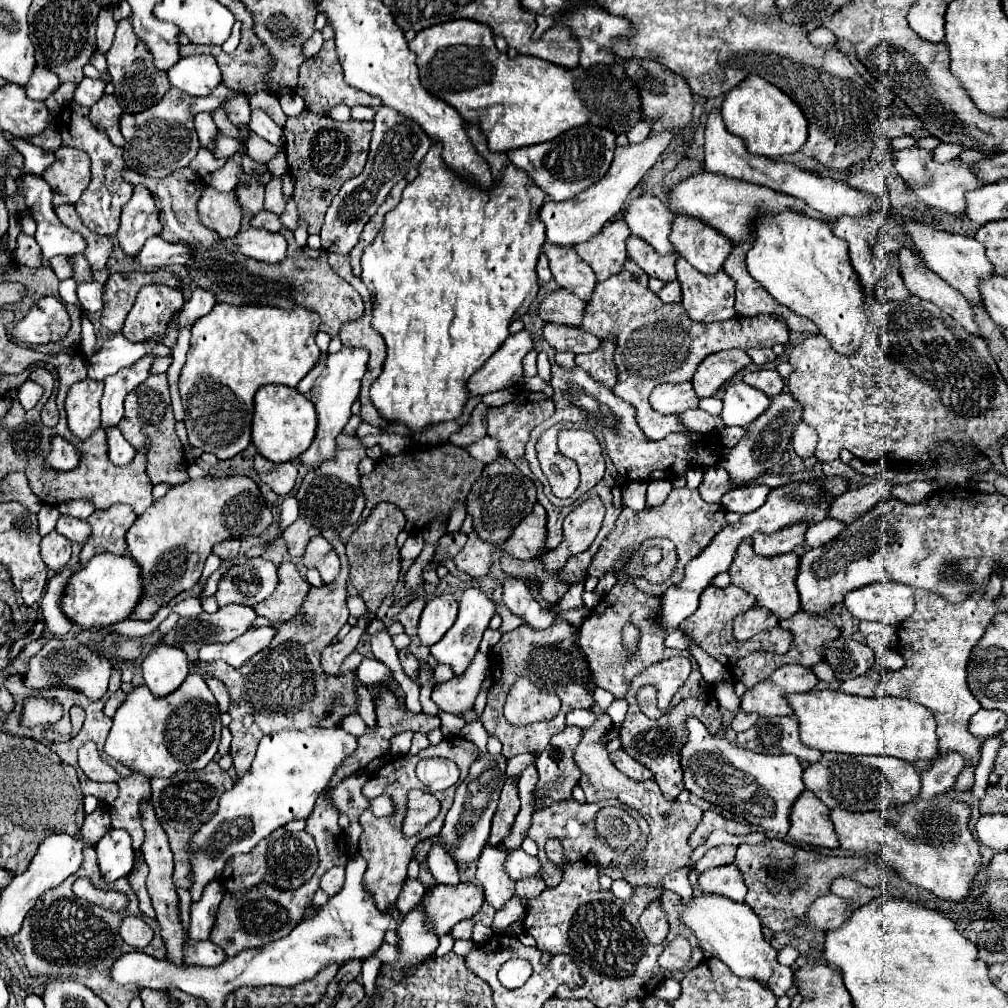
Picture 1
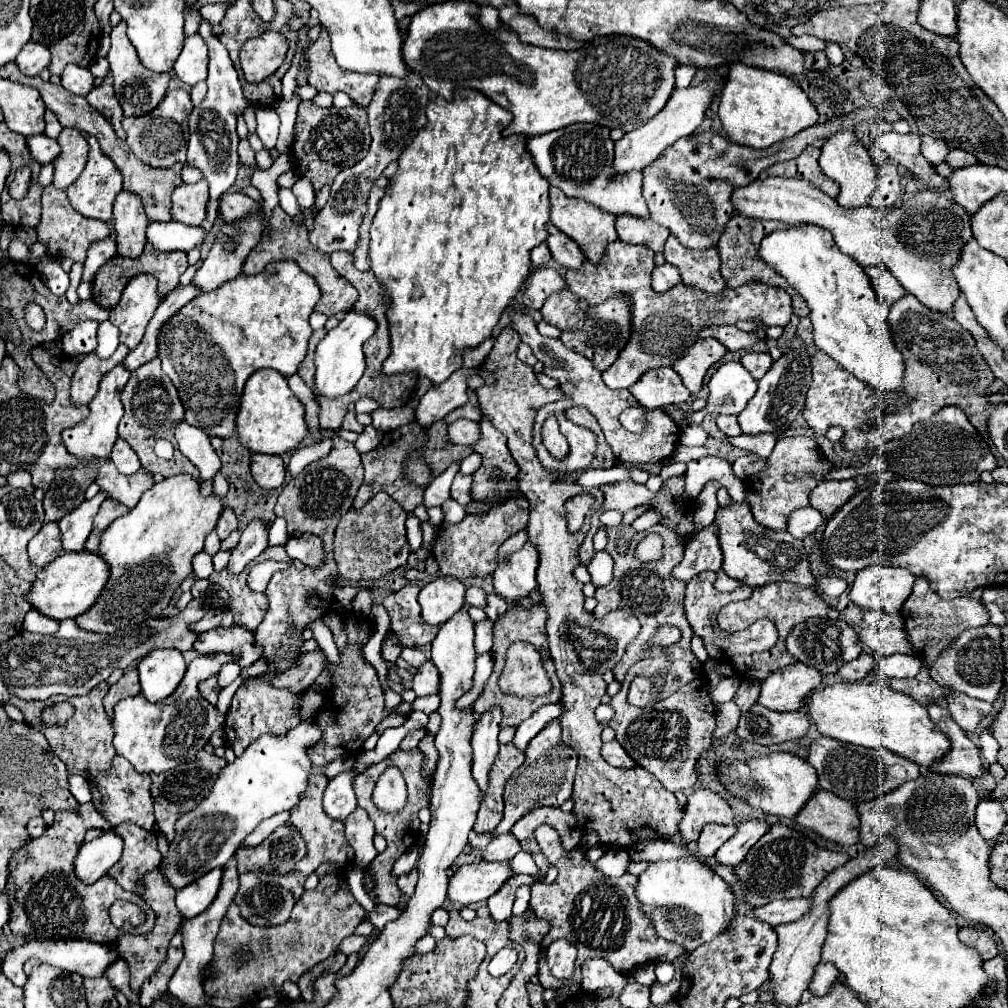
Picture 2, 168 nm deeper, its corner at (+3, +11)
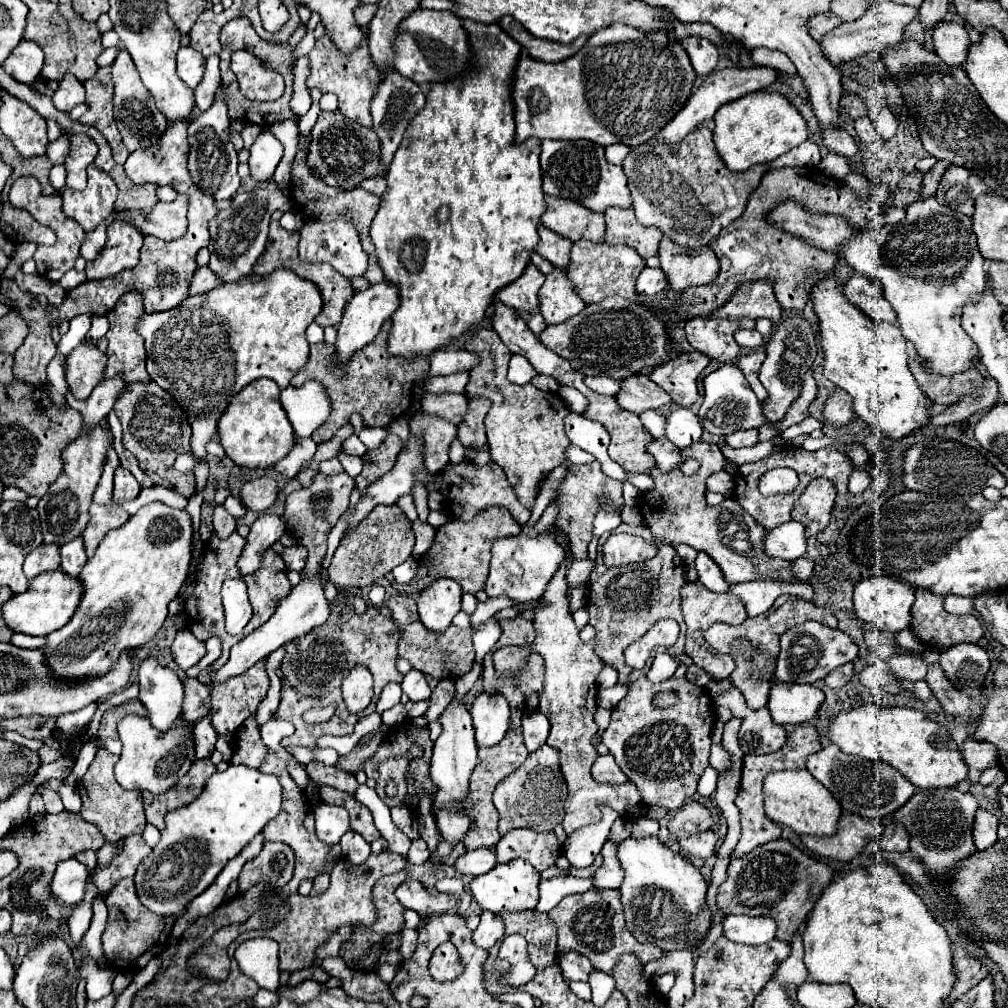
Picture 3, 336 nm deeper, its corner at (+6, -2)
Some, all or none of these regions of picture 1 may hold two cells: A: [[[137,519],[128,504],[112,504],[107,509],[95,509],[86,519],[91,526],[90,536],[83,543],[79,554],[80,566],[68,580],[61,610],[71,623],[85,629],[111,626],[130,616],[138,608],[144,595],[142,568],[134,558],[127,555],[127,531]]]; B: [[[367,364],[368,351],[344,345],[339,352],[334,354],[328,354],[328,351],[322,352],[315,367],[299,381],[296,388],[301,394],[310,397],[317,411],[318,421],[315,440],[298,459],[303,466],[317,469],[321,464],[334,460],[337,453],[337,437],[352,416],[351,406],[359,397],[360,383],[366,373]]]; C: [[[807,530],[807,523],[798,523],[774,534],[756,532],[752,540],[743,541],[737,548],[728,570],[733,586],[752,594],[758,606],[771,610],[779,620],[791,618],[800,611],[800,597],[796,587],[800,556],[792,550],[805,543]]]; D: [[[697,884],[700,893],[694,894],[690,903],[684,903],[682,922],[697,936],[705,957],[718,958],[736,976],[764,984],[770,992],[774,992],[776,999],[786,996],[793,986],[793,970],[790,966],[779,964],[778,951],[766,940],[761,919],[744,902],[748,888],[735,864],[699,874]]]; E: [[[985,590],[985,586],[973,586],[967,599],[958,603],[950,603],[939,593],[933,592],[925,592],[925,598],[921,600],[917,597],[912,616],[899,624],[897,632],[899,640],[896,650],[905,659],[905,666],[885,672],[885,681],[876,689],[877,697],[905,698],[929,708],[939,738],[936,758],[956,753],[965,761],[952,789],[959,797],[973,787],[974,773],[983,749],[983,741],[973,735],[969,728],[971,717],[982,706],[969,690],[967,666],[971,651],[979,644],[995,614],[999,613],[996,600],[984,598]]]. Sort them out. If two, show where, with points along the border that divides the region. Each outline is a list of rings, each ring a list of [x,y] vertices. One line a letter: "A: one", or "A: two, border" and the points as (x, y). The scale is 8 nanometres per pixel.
A: two, border (126, 554), (102, 551), (80, 566)
B: two, border (328, 354), (324, 368), (310, 387), (309, 395)
C: two, border (752, 540), (752, 549), (765, 557), (792, 551)
D: two, border (700, 893), (723, 895), (734, 901), (743, 902)
E: one

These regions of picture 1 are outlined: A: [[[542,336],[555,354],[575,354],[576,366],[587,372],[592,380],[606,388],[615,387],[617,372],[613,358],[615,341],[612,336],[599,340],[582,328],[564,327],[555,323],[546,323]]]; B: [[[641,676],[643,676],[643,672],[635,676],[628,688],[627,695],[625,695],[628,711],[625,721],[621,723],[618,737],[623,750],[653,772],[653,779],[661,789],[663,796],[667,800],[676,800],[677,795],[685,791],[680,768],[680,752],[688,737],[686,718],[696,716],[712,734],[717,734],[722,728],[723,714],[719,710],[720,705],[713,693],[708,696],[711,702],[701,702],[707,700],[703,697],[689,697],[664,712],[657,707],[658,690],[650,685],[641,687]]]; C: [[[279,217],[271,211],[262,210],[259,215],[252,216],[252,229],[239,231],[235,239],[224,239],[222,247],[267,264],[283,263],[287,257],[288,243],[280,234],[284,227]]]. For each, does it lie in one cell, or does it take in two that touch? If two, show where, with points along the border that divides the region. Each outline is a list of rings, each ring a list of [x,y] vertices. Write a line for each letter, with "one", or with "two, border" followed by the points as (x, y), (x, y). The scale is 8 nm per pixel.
A: two, border (602, 340), (593, 351), (575, 355)
B: two, border (641, 688), (636, 692), (638, 707), (651, 718), (657, 718), (664, 713)
C: two, border (252, 229), (263, 228), (279, 233)

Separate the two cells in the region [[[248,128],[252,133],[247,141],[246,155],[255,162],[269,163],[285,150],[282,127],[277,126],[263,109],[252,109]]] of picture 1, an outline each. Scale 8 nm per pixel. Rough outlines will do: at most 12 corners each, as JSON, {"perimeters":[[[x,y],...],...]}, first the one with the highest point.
{"perimeters":[[[252,109],[248,128],[284,147],[283,129],[263,109]],[[251,133],[246,155],[266,164],[285,148]]]}

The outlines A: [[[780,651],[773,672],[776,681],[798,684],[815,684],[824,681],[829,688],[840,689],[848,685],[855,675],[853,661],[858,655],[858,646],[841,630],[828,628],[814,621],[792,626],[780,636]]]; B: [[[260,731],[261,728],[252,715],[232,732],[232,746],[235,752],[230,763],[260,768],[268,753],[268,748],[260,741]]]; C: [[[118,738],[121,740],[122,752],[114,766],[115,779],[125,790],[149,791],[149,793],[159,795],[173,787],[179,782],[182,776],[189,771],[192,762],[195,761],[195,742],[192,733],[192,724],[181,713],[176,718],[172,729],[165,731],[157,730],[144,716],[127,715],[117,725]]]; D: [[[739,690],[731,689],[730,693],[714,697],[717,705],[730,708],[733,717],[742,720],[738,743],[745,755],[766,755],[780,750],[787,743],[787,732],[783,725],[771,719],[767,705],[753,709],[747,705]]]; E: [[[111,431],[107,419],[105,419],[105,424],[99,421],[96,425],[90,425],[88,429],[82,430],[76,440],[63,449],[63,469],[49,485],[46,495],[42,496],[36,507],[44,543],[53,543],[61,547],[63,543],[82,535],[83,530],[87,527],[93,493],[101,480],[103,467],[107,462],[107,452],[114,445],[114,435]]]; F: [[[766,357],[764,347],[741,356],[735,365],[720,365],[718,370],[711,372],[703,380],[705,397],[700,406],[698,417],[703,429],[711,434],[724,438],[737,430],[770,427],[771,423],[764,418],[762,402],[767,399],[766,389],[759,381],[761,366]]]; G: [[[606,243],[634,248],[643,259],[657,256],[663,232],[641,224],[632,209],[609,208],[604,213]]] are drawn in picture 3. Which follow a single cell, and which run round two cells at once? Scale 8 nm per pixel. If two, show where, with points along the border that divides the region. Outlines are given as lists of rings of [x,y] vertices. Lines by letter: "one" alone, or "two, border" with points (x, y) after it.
A: two, border (851, 663), (847, 662), (836, 667), (824, 680)
B: one
C: one
D: one
E: one
F: two, border (735, 365), (741, 370), (744, 378), (761, 403)
G: one

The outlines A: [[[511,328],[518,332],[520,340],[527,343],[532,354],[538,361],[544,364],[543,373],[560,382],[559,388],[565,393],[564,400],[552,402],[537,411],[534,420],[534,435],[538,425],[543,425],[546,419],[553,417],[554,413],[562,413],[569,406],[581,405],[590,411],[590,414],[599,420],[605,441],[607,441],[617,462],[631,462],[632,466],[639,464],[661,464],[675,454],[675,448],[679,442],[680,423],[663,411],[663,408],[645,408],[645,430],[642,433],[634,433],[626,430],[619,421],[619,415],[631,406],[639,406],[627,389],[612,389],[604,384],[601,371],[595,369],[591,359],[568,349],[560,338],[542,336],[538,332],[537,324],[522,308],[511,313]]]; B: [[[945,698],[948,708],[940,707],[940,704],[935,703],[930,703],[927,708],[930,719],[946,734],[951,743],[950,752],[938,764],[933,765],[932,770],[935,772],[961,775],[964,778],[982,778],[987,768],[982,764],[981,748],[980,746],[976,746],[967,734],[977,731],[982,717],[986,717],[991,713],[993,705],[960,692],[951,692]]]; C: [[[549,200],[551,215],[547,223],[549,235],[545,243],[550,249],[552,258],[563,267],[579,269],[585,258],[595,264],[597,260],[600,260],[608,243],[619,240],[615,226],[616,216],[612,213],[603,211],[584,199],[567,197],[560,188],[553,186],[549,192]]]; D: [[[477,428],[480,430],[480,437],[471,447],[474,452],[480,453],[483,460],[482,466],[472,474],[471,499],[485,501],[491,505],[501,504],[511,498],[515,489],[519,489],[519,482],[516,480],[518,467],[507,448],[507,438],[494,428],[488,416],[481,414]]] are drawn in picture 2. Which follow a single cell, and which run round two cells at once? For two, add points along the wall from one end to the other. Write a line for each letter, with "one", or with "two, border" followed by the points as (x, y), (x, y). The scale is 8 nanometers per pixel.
A: one
B: two, border (947, 708), (951, 718), (966, 734)
C: two, border (549, 222), (570, 237), (585, 257)
D: one

